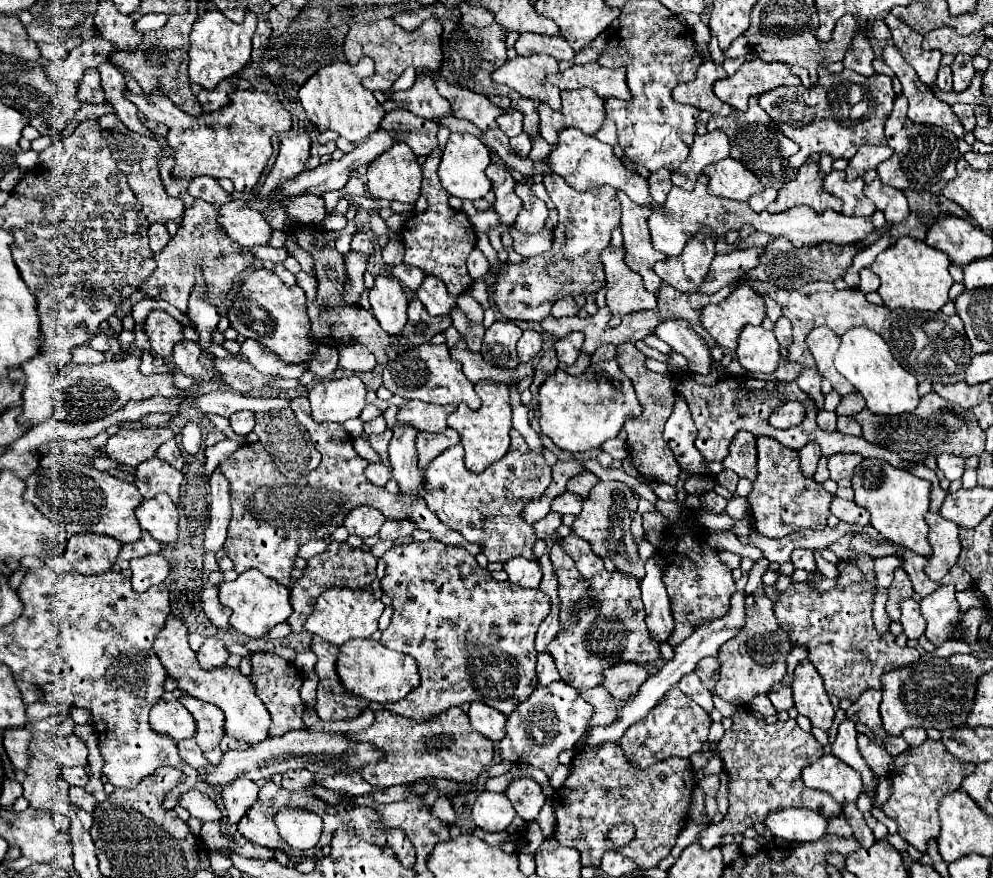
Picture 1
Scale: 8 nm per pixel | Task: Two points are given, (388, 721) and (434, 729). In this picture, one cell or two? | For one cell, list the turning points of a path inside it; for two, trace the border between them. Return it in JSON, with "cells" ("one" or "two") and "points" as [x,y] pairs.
{"cells":"one","points":[[415,733]]}

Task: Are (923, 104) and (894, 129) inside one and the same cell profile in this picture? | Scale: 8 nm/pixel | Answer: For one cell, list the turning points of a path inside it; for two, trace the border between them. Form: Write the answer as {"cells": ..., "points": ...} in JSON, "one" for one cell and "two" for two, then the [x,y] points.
{"cells":"two","points":[[903,94],[908,100],[907,116],[911,122],[942,126],[953,132],[958,139]]}

